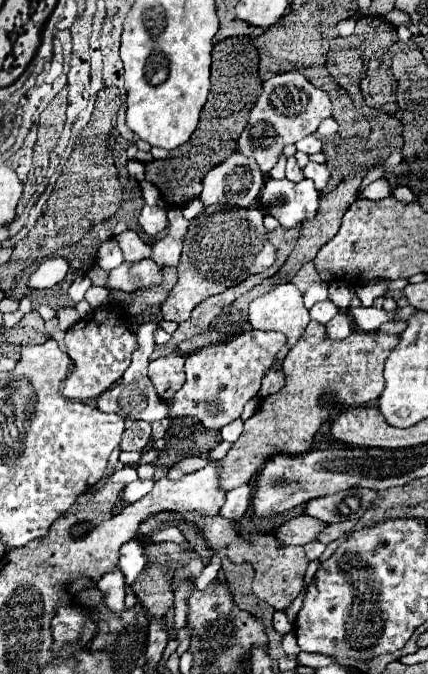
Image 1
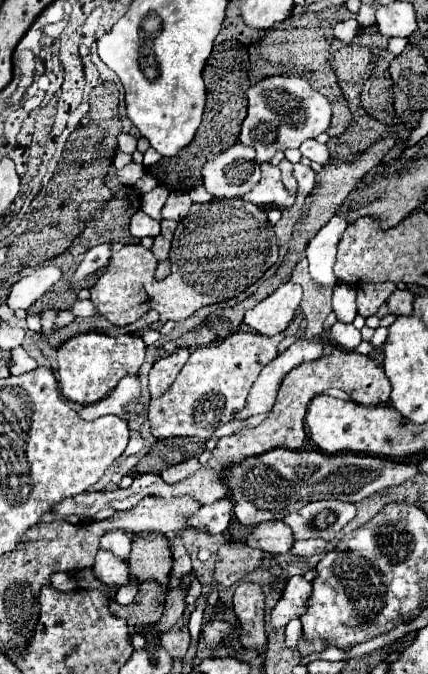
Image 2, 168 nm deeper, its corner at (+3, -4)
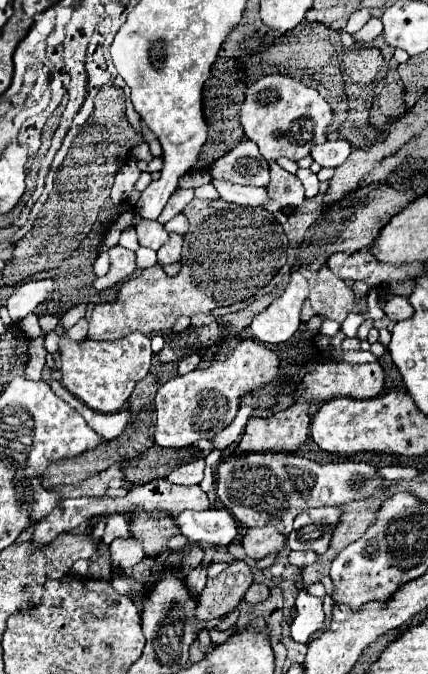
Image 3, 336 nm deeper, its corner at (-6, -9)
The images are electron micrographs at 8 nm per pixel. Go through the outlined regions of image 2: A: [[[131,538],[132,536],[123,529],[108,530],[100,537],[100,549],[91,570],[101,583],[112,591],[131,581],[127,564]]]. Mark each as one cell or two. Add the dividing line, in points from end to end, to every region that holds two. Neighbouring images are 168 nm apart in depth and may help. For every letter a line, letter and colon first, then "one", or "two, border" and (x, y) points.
A: two, border (100, 548), (106, 548), (127, 561)

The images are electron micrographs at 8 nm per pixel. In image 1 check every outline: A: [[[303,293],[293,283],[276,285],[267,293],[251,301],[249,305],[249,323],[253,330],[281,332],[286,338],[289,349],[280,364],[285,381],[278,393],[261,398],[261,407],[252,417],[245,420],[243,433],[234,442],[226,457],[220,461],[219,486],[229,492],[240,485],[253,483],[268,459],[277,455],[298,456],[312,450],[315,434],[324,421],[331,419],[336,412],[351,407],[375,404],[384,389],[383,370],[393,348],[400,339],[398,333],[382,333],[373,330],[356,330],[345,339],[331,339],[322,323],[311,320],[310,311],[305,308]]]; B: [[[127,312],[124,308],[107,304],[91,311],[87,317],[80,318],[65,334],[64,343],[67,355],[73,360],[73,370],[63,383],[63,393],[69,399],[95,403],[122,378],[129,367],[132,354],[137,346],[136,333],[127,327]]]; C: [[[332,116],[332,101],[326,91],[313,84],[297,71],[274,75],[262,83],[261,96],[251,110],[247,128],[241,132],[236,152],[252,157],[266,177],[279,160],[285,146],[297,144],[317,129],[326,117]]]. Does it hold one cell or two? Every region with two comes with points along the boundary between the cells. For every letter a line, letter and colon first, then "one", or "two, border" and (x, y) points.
A: two, border (312, 320), (301, 335), (289, 349)
B: one
C: one

